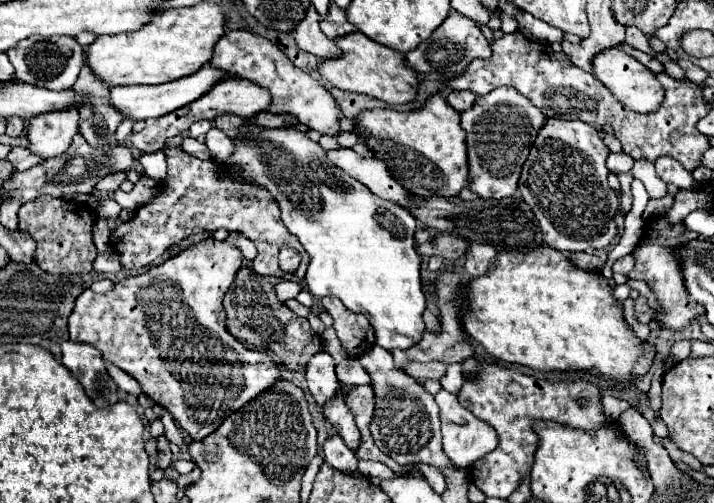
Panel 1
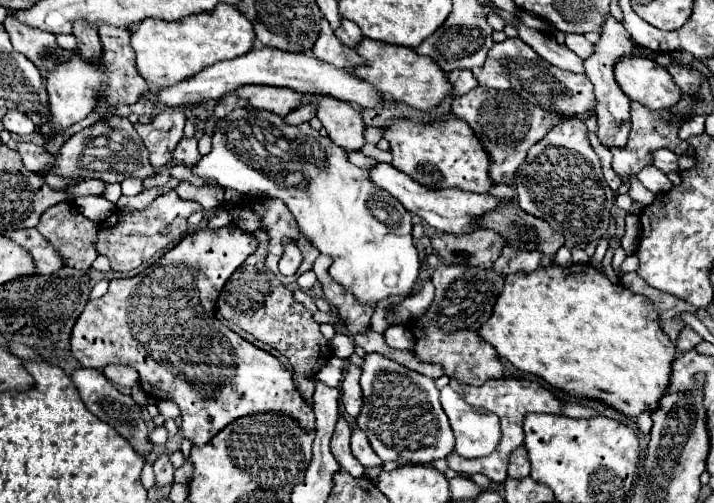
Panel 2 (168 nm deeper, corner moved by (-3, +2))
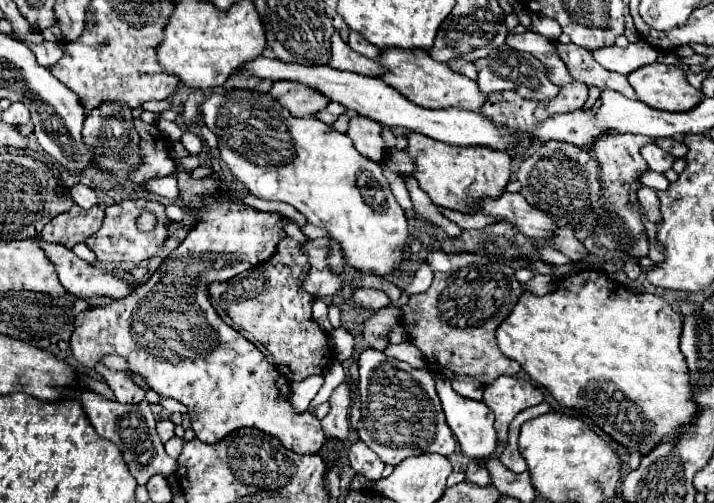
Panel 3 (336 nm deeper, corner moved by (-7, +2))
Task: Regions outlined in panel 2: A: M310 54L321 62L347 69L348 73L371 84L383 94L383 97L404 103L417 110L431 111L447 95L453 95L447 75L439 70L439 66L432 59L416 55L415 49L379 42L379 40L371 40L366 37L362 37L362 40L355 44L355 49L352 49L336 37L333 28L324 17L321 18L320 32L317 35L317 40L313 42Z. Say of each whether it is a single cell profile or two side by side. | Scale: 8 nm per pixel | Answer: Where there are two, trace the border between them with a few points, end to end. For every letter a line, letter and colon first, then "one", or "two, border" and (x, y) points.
A: two, border (355, 49), (364, 63), (347, 69)

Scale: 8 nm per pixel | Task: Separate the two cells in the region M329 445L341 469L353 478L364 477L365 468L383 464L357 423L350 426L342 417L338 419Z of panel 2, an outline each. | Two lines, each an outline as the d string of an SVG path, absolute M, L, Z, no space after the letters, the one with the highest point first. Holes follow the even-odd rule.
M339 417L329 443L334 459L341 469L346 470L353 478L364 477L364 468L351 451L351 426L345 419Z
M354 423L351 429L351 451L363 468L372 468L382 465L383 462L380 461L376 452L372 449L370 442L368 442L368 437L366 437L363 430L357 426L357 423Z

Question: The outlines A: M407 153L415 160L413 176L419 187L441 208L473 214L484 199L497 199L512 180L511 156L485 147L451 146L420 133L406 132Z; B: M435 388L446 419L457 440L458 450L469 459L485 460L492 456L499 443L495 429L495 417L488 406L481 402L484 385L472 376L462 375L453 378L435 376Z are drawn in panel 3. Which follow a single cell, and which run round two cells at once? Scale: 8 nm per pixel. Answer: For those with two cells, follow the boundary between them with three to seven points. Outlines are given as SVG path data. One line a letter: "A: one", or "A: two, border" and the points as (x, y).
A: one
B: two, border (451, 379), (451, 387), (457, 393), (480, 401)

